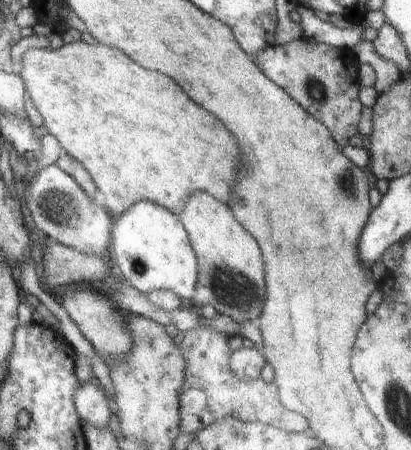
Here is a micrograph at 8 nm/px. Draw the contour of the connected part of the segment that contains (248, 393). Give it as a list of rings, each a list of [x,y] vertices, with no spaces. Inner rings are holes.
[[[190,328],[184,332],[180,348],[186,362],[186,378],[180,390],[180,430],[186,434],[198,432],[212,422],[224,418],[240,420],[260,420],[260,424],[276,424],[276,428],[288,428],[288,432],[304,432],[308,422],[294,412],[288,412],[278,400],[276,384],[262,380],[240,380],[232,374],[230,358],[234,352],[230,336],[224,332],[214,332],[212,328]],[[306,424],[306,428],[304,428]]]

